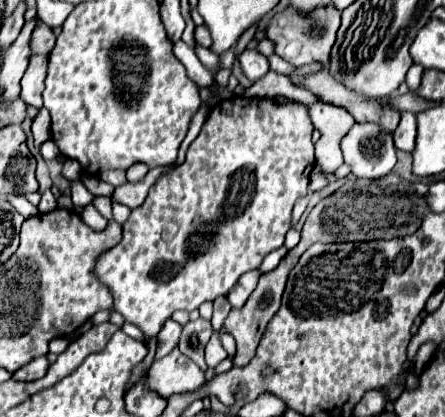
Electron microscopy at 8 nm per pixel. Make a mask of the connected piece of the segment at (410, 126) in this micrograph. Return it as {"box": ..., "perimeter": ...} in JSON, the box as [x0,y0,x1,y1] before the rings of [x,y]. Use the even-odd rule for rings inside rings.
{"box":[394,112,416,152],"perimeter":[[[402,112],[402,120],[398,128],[394,130],[394,144],[400,150],[412,152],[414,150],[414,138],[416,138],[416,116],[412,112]]]}

